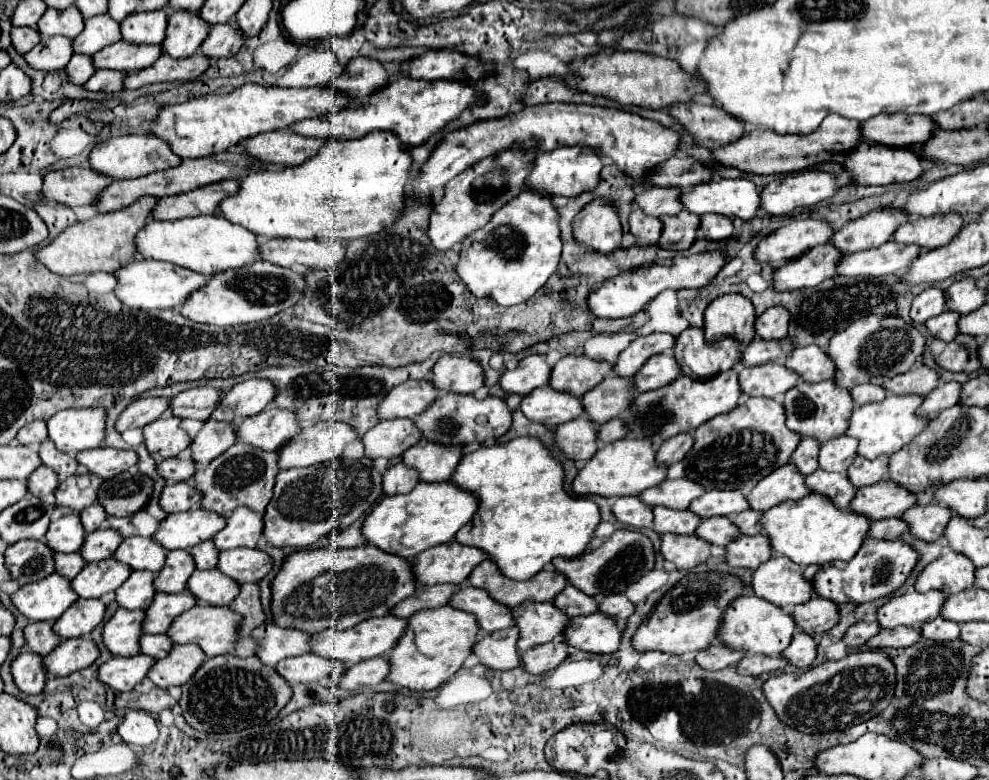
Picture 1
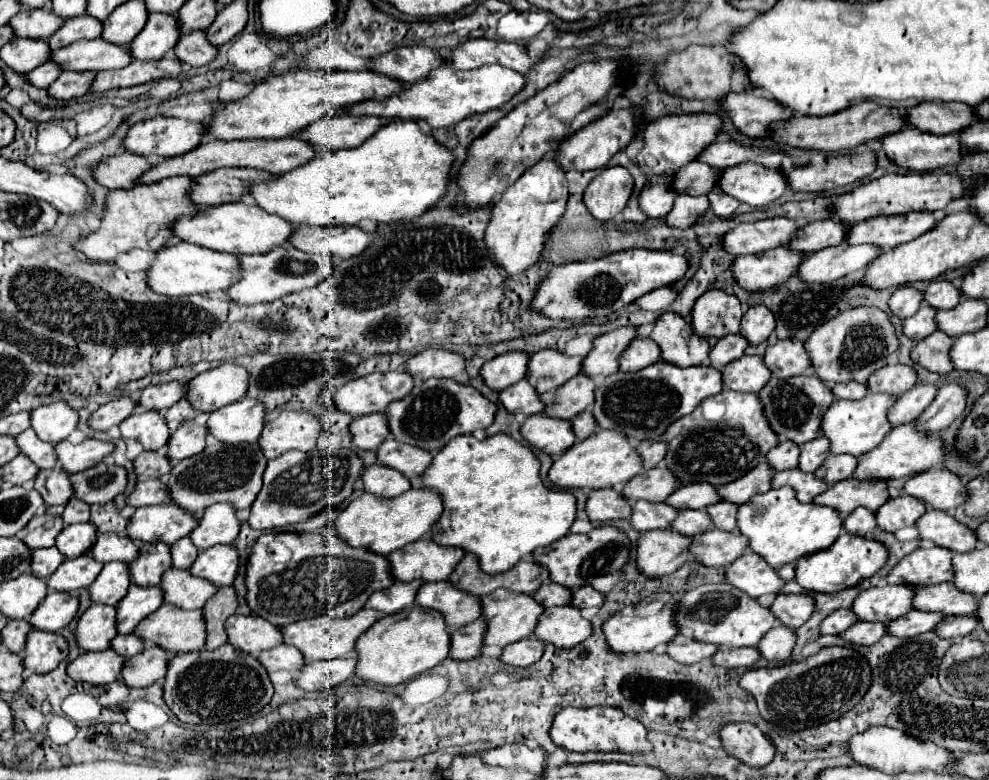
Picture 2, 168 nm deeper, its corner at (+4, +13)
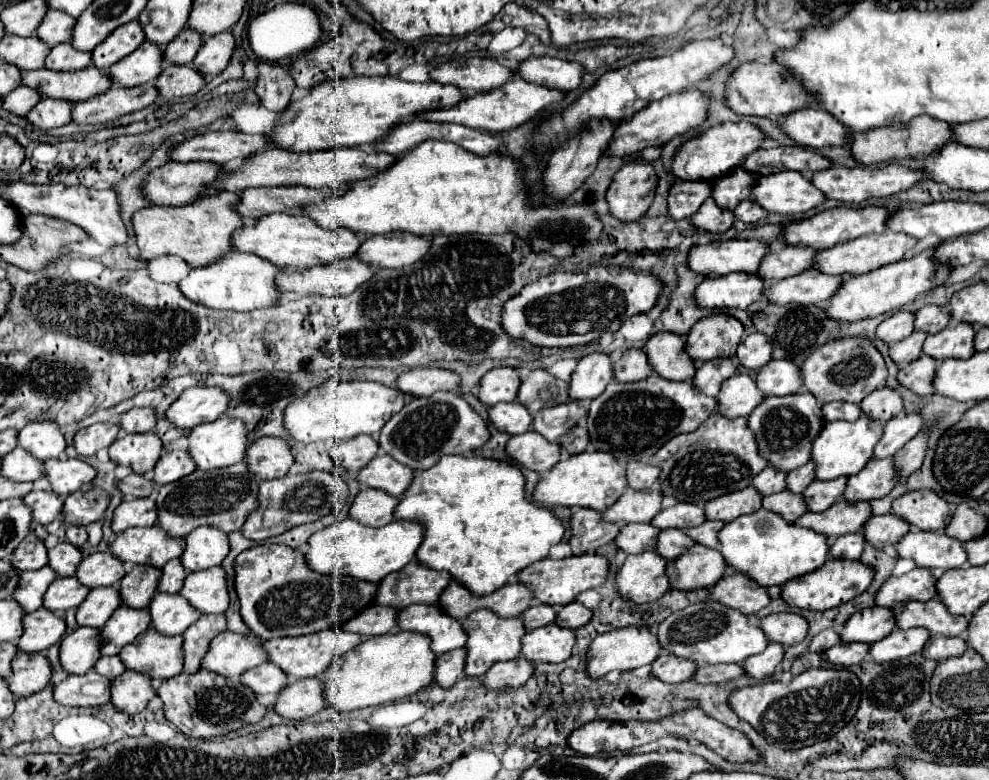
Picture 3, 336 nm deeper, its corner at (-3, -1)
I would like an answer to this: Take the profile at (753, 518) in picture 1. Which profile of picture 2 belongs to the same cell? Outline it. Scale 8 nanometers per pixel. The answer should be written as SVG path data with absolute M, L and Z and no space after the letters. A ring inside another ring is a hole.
M720 501L720 503L710 505L706 509L706 513L712 519L712 527L722 529L722 531L734 531L736 529L736 511L738 511L738 505L726 503L726 501Z

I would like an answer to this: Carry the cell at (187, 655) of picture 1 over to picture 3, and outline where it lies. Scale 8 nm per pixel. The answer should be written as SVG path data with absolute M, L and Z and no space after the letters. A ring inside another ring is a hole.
M125 671L111 683L111 703L123 713L141 713L155 697L151 679L143 673Z

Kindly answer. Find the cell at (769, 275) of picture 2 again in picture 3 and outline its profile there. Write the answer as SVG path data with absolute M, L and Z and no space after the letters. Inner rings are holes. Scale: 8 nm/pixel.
M729 273L723 277L709 277L695 291L695 301L699 307L709 309L747 309L751 303L759 301L765 291L765 281L755 273Z

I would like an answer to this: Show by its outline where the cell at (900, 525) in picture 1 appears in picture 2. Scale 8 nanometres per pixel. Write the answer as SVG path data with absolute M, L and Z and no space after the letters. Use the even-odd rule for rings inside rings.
M864 507L852 511L852 513L844 519L844 531L846 531L846 533L854 533L854 535L860 535L860 537L870 537L874 529L876 529L874 511L868 511L868 509L864 509Z

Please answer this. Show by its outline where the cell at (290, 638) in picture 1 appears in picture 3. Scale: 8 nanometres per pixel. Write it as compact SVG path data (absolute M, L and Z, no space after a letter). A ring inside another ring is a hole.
M223 631L223 635L217 635L211 641L211 651L205 655L201 667L233 679L267 661L269 655L261 639L249 639L249 635Z

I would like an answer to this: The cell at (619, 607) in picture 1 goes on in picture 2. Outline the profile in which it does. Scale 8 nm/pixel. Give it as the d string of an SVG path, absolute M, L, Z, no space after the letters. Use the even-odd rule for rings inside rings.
M584 585L584 587L578 587L576 591L572 591L572 605L576 605L578 609L598 607L602 603L604 603L604 595L594 591L590 585Z

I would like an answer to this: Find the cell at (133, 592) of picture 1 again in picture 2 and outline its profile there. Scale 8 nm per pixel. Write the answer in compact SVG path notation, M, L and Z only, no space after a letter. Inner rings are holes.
M108 563L98 573L96 581L90 585L88 593L92 603L116 605L130 587L130 575L126 563Z

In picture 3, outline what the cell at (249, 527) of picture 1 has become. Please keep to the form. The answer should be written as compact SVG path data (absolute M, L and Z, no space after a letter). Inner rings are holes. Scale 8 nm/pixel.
M203 525L187 535L187 547L181 555L181 563L189 571L201 571L221 565L231 549L229 535L217 527Z

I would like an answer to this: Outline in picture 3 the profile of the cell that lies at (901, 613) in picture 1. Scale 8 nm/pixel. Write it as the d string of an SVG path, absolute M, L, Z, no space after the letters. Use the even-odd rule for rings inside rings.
M867 607L855 611L841 627L843 643L875 643L895 629L895 613L889 607Z

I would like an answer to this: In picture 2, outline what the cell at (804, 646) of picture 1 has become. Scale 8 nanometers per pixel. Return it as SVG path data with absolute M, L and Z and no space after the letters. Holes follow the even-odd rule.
M776 625L760 639L760 645L756 645L756 649L760 651L760 657L766 661L782 661L790 657L794 641L796 635L792 629L784 625Z

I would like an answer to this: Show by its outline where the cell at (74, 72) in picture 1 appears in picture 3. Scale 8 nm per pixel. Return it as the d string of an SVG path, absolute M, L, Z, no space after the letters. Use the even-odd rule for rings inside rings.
M21 85L17 87L15 91L11 91L9 95L3 97L3 107L13 111L15 115L27 115L35 103L39 103L43 99L43 95L39 95L39 91L35 91L33 87L27 87L27 85Z

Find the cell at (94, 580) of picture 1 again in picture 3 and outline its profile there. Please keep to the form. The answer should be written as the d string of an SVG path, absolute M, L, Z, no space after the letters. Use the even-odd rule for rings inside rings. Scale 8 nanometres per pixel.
M59 577L47 589L47 593L43 597L43 605L51 611L75 609L75 607L79 607L79 603L85 601L89 591L91 589L83 587L79 583L79 579L75 579L75 577L63 577L63 579Z

